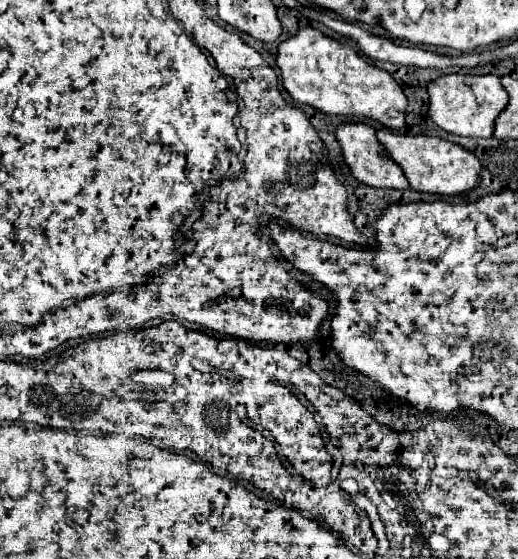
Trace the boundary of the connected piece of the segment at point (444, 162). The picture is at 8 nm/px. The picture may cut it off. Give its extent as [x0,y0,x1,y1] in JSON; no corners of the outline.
[376,129,480,195]

